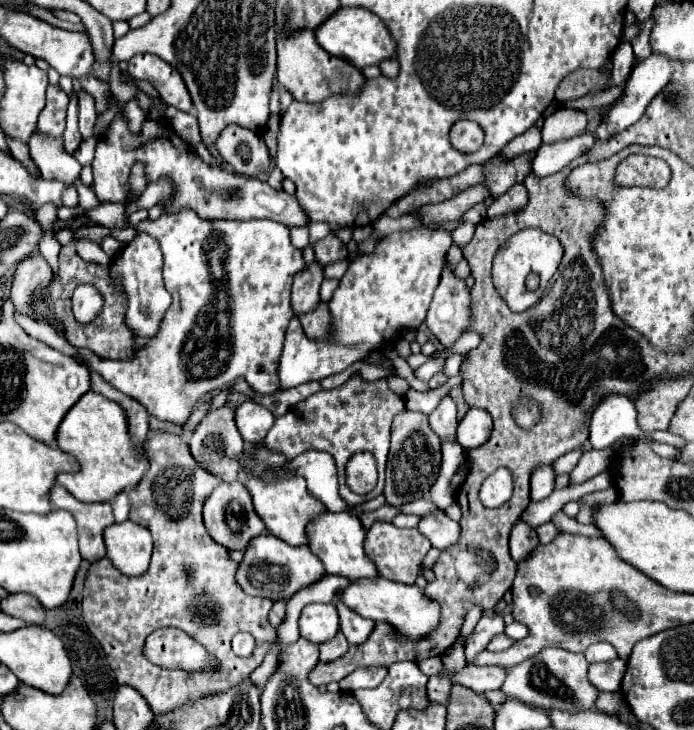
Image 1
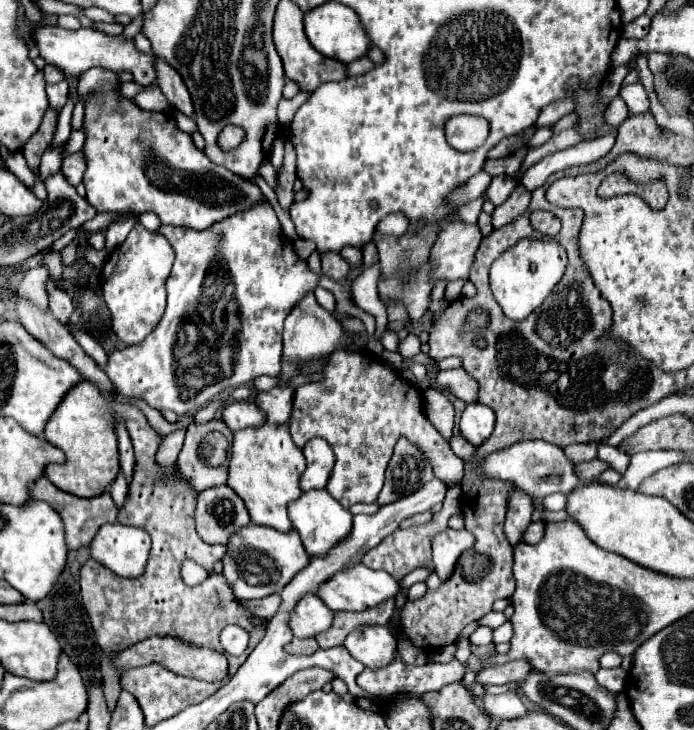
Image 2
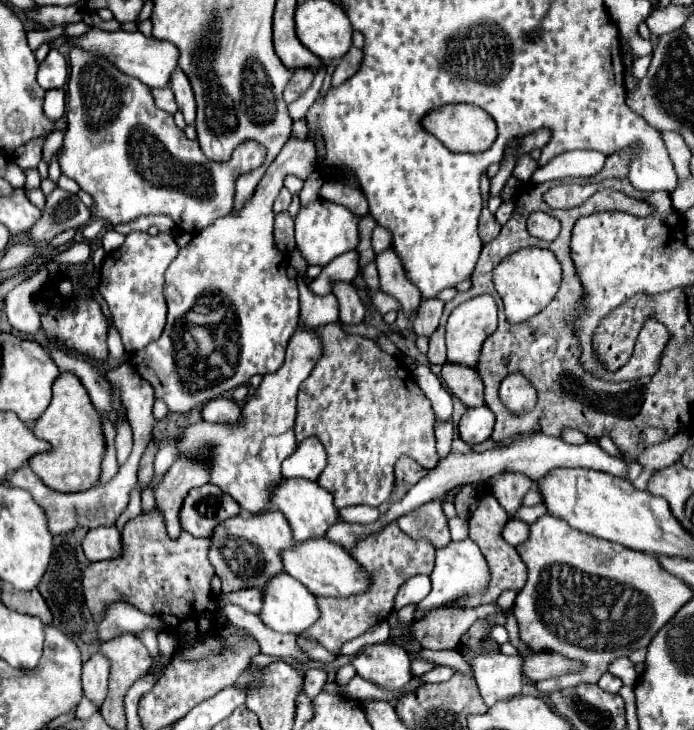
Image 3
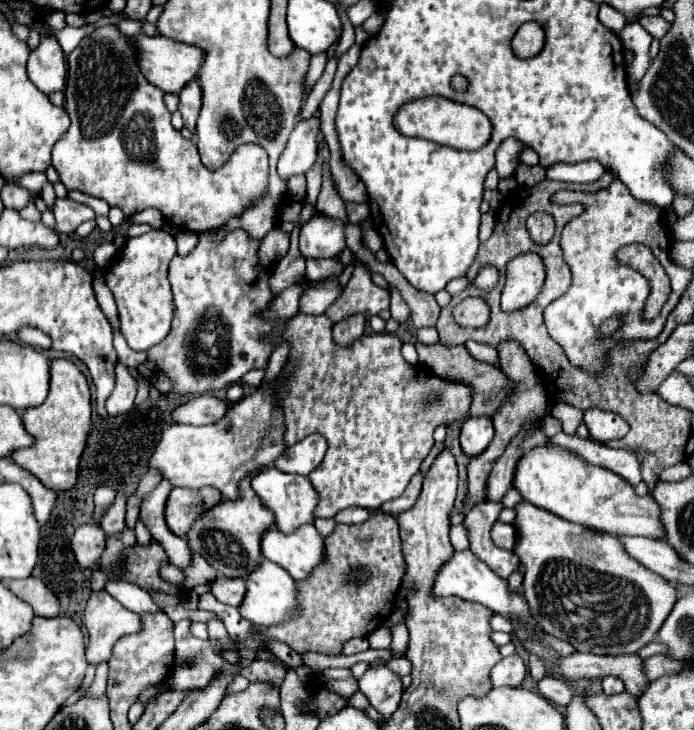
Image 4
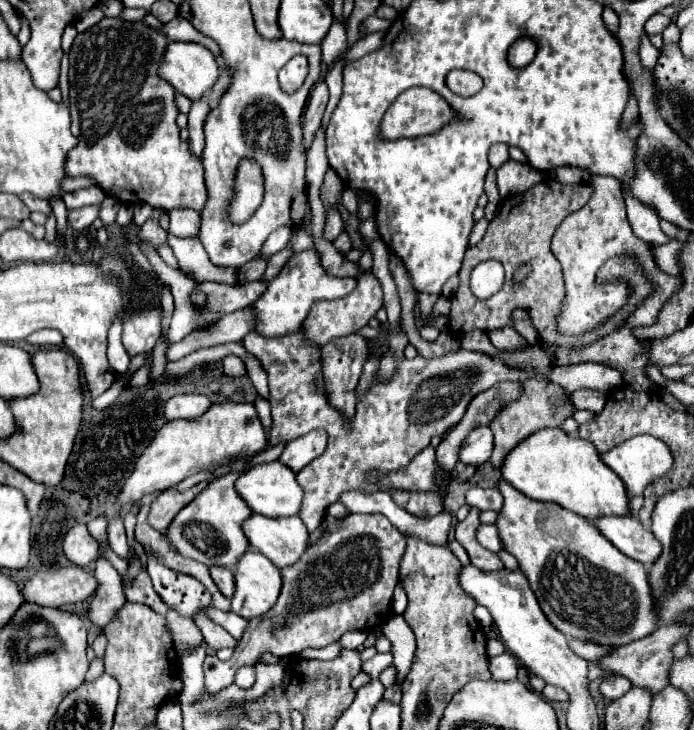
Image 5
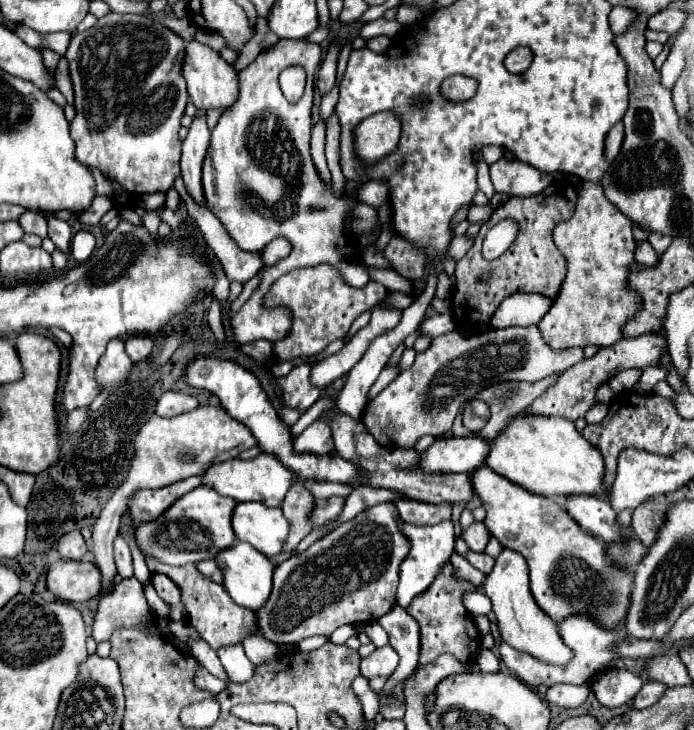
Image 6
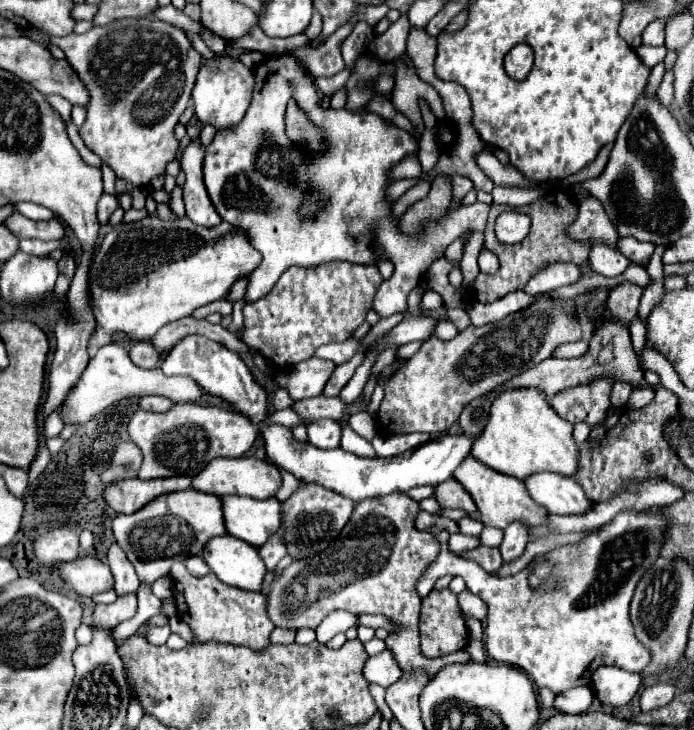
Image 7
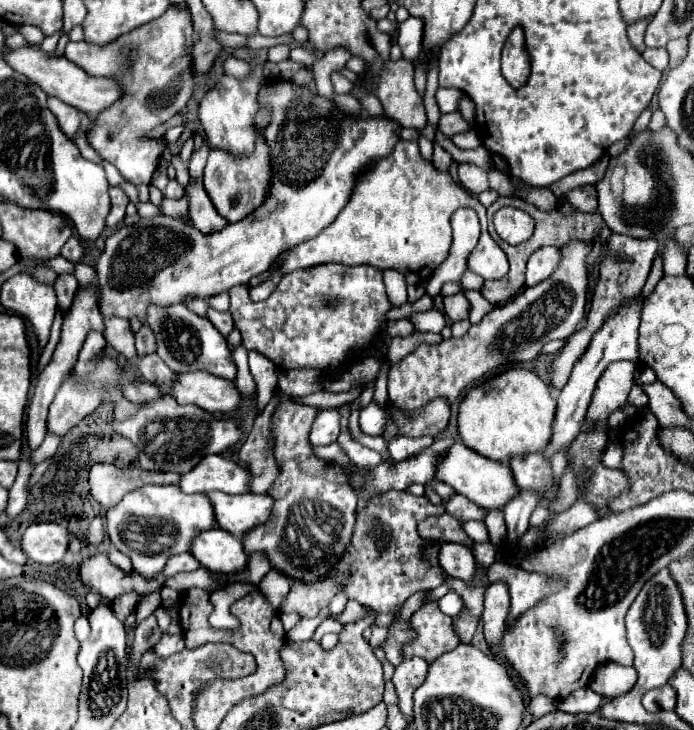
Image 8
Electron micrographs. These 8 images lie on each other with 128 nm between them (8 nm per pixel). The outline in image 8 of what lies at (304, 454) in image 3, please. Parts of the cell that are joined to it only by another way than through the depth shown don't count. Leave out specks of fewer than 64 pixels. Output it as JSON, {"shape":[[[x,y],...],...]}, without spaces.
{"shape":[[[330,408],[320,412],[320,416],[316,416],[312,430],[310,430],[310,442],[314,446],[326,446],[336,442],[340,434],[340,422],[338,422],[338,410]]]}

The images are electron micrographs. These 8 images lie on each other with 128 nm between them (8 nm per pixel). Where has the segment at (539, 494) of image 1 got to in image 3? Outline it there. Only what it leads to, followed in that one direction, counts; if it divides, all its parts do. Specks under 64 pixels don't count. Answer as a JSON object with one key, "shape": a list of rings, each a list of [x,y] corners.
{"shape":[[[534,434],[528,438],[520,438],[508,446],[500,446],[500,448],[492,448],[486,450],[482,454],[470,452],[470,454],[458,454],[458,452],[450,452],[446,458],[440,460],[440,464],[432,470],[428,470],[428,474],[408,490],[408,494],[400,500],[394,502],[388,512],[384,512],[376,522],[372,524],[354,524],[354,522],[338,522],[328,530],[328,540],[342,546],[346,552],[350,552],[360,540],[382,532],[386,526],[390,526],[392,522],[396,522],[400,516],[406,516],[408,512],[412,512],[414,508],[432,502],[436,498],[442,498],[446,492],[450,492],[456,486],[466,486],[466,484],[478,484],[478,482],[488,482],[492,476],[502,474],[502,472],[522,472],[524,476],[528,476],[532,482],[540,482],[542,478],[548,476],[550,470],[554,468],[592,468],[592,470],[600,470],[600,472],[608,472],[612,476],[626,476],[626,468],[628,464],[622,458],[614,458],[608,456],[598,444],[594,442],[586,442],[582,446],[570,446],[560,438],[554,436],[544,436],[544,434]]]}

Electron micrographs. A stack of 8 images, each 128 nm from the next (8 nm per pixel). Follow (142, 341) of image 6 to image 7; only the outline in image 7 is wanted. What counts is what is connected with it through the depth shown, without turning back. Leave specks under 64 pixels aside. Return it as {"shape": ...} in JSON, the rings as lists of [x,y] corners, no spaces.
{"shape":[[[150,342],[134,344],[130,348],[130,358],[140,368],[156,368],[156,364],[158,364],[158,352]]]}

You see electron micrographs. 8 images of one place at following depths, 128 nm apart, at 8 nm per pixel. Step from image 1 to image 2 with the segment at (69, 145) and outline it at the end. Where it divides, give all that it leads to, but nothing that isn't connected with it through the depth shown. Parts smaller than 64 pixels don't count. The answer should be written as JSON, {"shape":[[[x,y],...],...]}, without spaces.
{"shape":[[[64,144],[52,146],[50,150],[46,150],[46,152],[42,154],[42,160],[40,160],[40,174],[42,174],[42,178],[48,178],[50,174],[54,174],[54,172],[60,170],[62,160],[64,160],[62,150],[64,150]]]}

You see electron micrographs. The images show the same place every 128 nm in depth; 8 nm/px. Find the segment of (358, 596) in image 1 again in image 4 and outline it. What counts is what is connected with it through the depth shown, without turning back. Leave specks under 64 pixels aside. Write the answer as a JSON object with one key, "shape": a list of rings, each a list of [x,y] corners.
{"shape":[[[306,524],[298,528],[296,534],[282,534],[280,530],[268,532],[262,540],[264,558],[282,566],[294,580],[310,578],[312,570],[328,560],[324,550],[324,536]]]}

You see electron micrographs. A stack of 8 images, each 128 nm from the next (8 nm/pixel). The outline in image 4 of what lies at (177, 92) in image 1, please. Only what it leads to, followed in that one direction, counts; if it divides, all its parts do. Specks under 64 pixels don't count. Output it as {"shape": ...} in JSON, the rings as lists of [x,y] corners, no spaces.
{"shape":[[[190,80],[182,92],[180,92],[180,104],[178,110],[182,112],[184,118],[184,126],[190,132],[196,132],[196,118],[200,112],[200,104],[202,104],[202,96],[200,96],[200,86],[196,80]]]}

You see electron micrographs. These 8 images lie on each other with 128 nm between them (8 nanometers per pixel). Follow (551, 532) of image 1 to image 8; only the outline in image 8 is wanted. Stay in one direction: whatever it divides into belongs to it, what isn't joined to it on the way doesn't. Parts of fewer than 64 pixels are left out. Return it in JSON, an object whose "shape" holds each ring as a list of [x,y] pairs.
{"shape":[[[442,542],[440,546],[440,566],[446,570],[448,576],[458,578],[466,584],[474,582],[476,576],[476,562],[472,564],[472,552],[466,544],[456,542]]]}

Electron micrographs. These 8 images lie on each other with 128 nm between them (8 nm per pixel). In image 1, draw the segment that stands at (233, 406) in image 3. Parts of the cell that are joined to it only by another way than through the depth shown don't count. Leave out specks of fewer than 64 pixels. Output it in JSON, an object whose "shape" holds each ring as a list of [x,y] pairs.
{"shape":[[[246,400],[236,408],[236,426],[248,444],[260,444],[274,420],[274,414],[254,400]]]}

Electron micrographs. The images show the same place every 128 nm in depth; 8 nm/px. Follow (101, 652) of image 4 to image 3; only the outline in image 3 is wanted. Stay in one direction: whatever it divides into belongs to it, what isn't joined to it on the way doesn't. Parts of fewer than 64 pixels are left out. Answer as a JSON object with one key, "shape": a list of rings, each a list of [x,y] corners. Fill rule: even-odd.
{"shape":[[[112,604],[112,608],[108,608],[108,616],[104,616],[104,620],[98,624],[100,644],[120,634],[136,634],[144,628],[162,630],[160,620],[154,616],[148,616],[136,608],[128,608],[128,604]],[[100,652],[92,654],[92,658],[84,664],[84,670],[82,670],[82,690],[88,696],[88,700],[96,704],[98,710],[106,698],[108,670],[110,670],[108,658],[104,658]]]}

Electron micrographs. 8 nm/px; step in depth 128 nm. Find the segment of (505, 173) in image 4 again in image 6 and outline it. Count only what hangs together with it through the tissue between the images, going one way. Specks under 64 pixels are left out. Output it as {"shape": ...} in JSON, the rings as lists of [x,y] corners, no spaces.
{"shape":[[[486,146],[486,148],[482,150],[482,160],[484,160],[486,164],[498,162],[502,156],[504,156],[504,148],[502,148],[502,146]]]}

